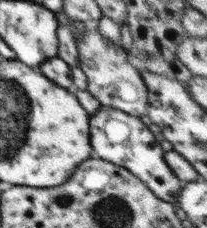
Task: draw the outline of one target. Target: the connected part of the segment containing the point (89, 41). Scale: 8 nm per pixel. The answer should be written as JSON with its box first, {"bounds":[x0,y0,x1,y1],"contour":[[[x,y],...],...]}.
{"bounds":[75,22,148,117],"contour":[[[86,22],[87,31],[83,33],[75,31],[75,42],[79,48],[79,67],[88,78],[86,88],[102,106],[116,108],[140,117],[146,114],[148,102],[148,88],[140,75],[139,60],[135,60],[129,52],[123,49],[120,44],[113,44],[103,37],[98,29],[96,22]]]}

